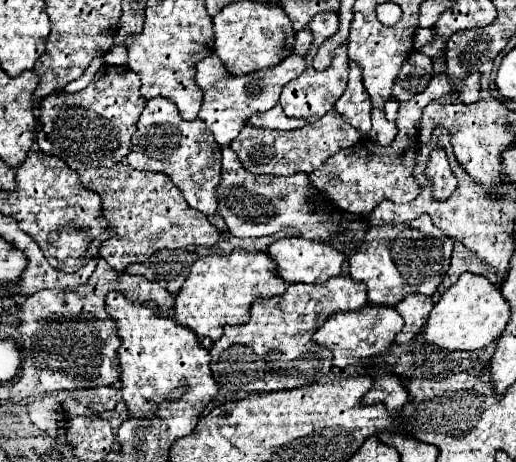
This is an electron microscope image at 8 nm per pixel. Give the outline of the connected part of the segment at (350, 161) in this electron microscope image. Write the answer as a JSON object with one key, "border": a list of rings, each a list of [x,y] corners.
{"border":[[[434,59],[434,75],[432,75],[430,85],[422,93],[414,95],[410,101],[400,103],[400,111],[396,119],[398,135],[390,147],[380,147],[378,143],[370,139],[362,139],[354,147],[332,155],[318,171],[308,175],[310,183],[318,189],[328,191],[328,195],[340,209],[360,215],[360,217],[368,217],[374,211],[374,207],[382,203],[384,199],[390,199],[394,203],[412,201],[420,193],[420,187],[416,187],[418,183],[412,175],[412,169],[416,167],[416,151],[420,145],[418,131],[420,131],[420,117],[422,117],[424,107],[430,101],[442,99],[442,97],[458,97],[464,103],[474,103],[480,97],[480,75],[478,73],[472,73],[466,79],[462,79],[462,91],[454,93],[450,87],[452,79],[444,73],[444,67],[446,67],[444,59]]]}

